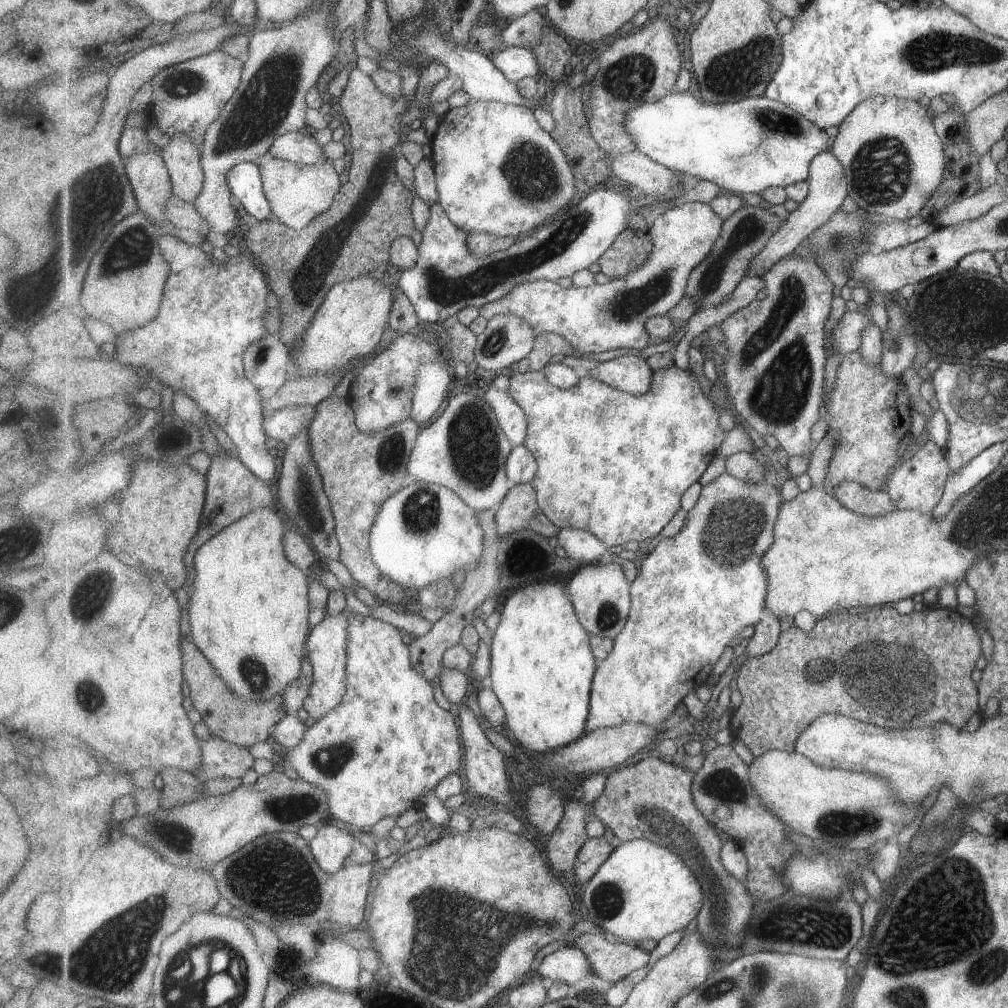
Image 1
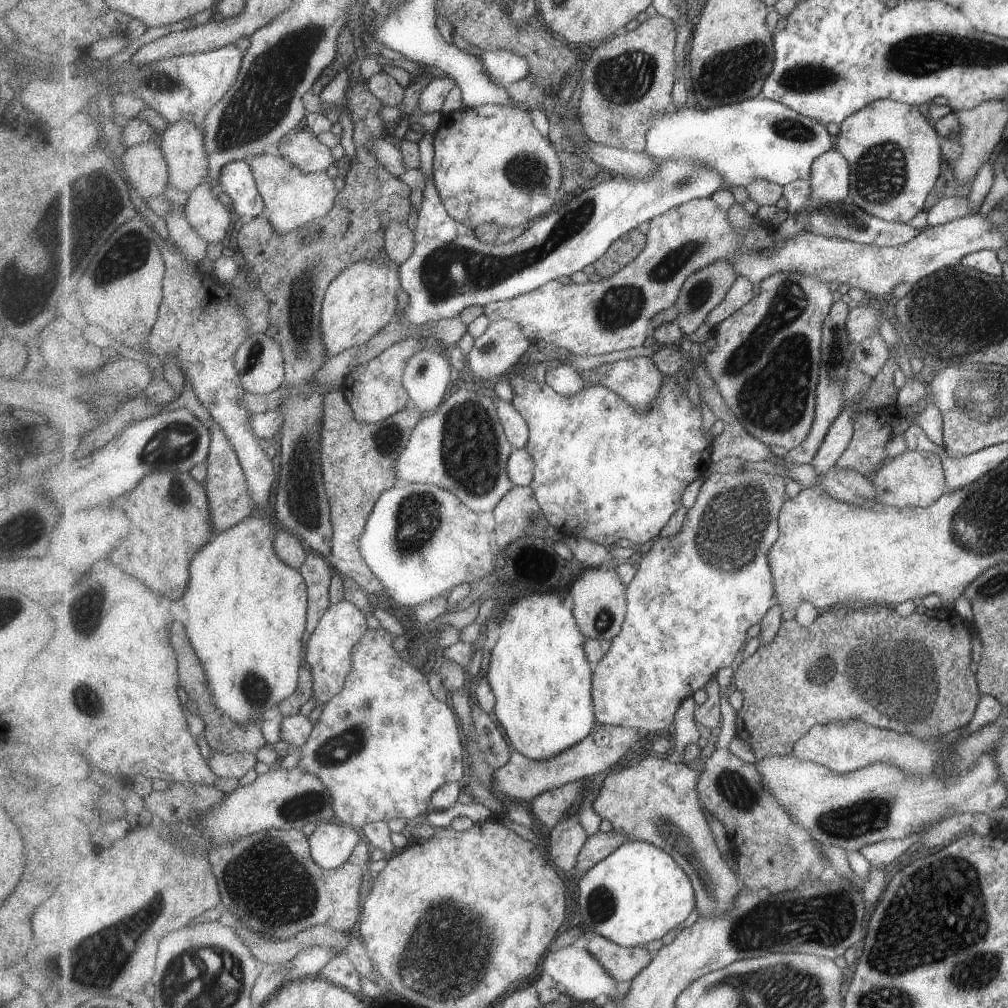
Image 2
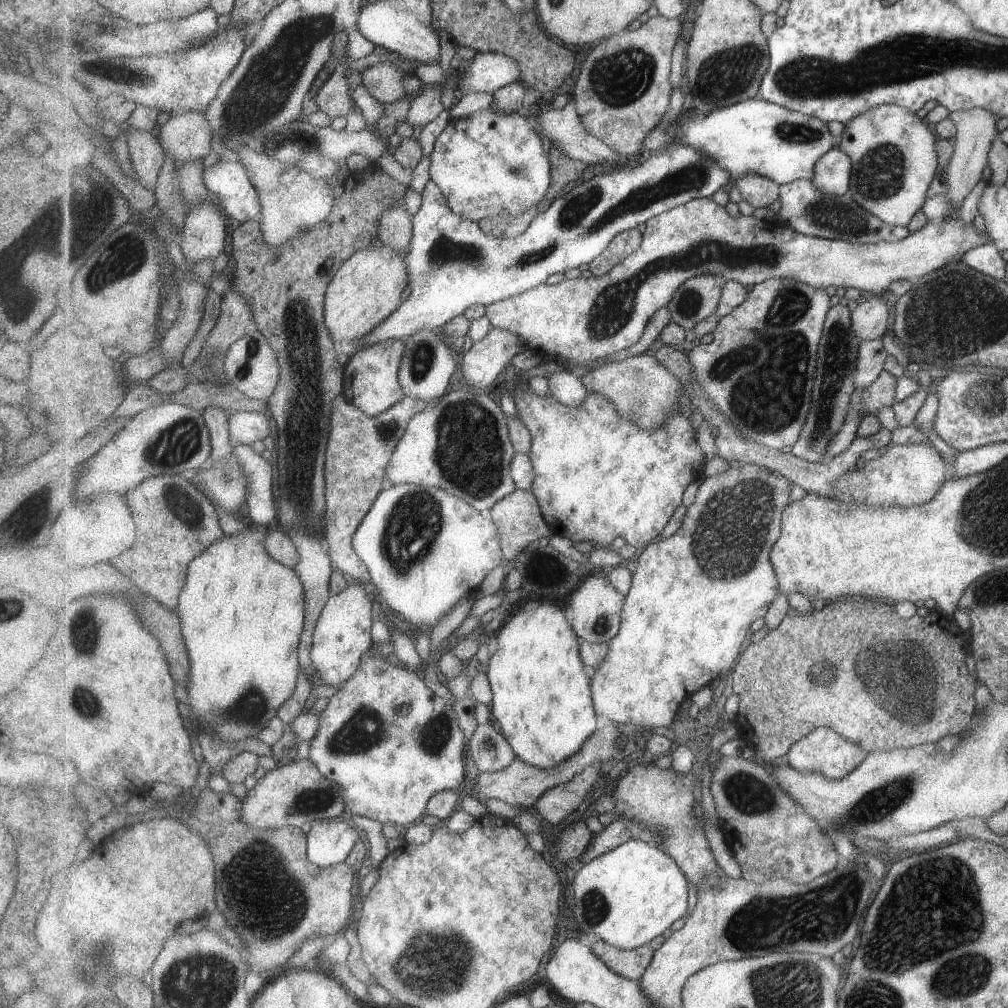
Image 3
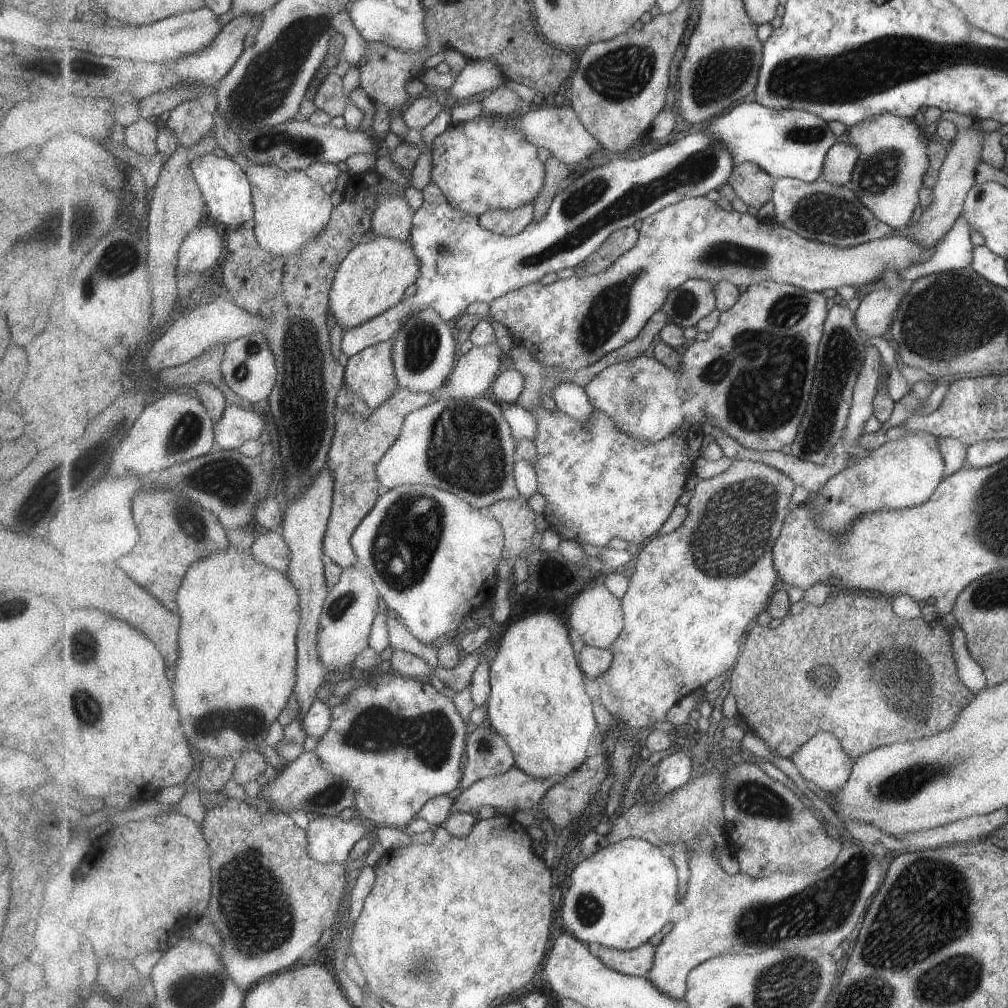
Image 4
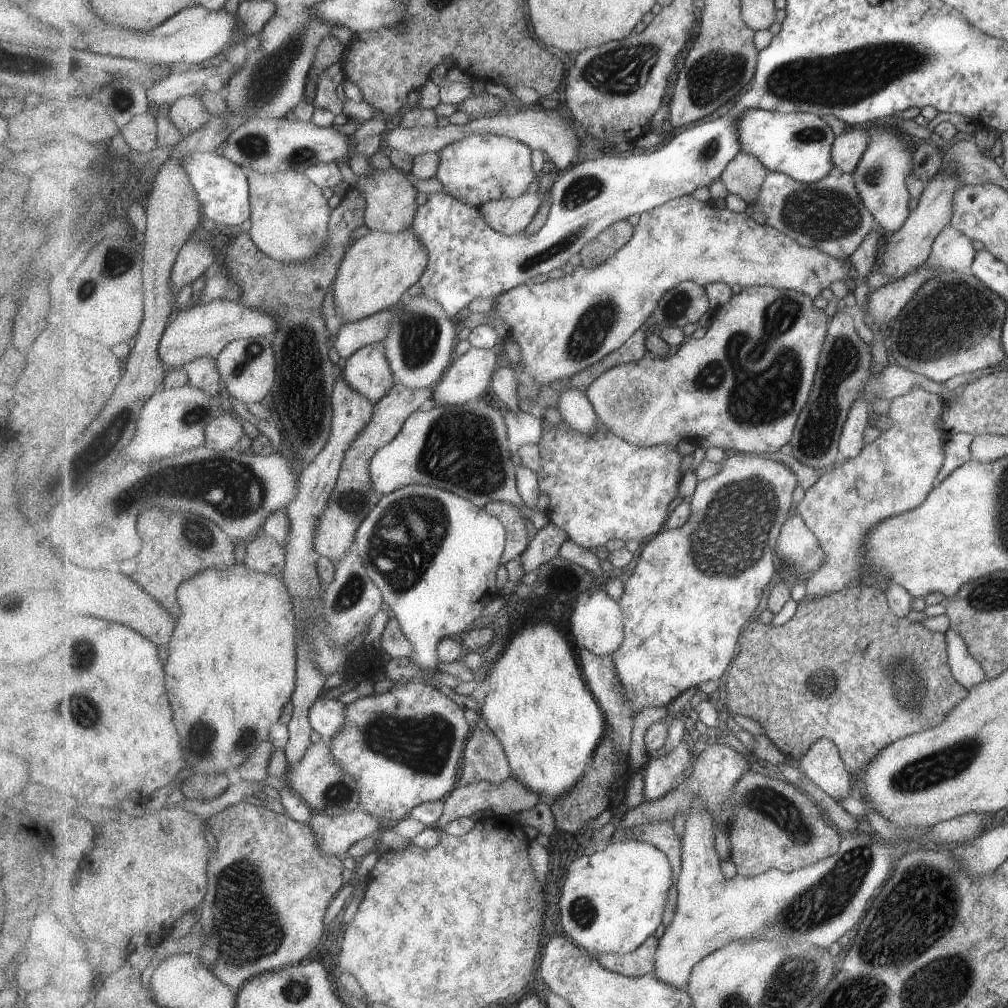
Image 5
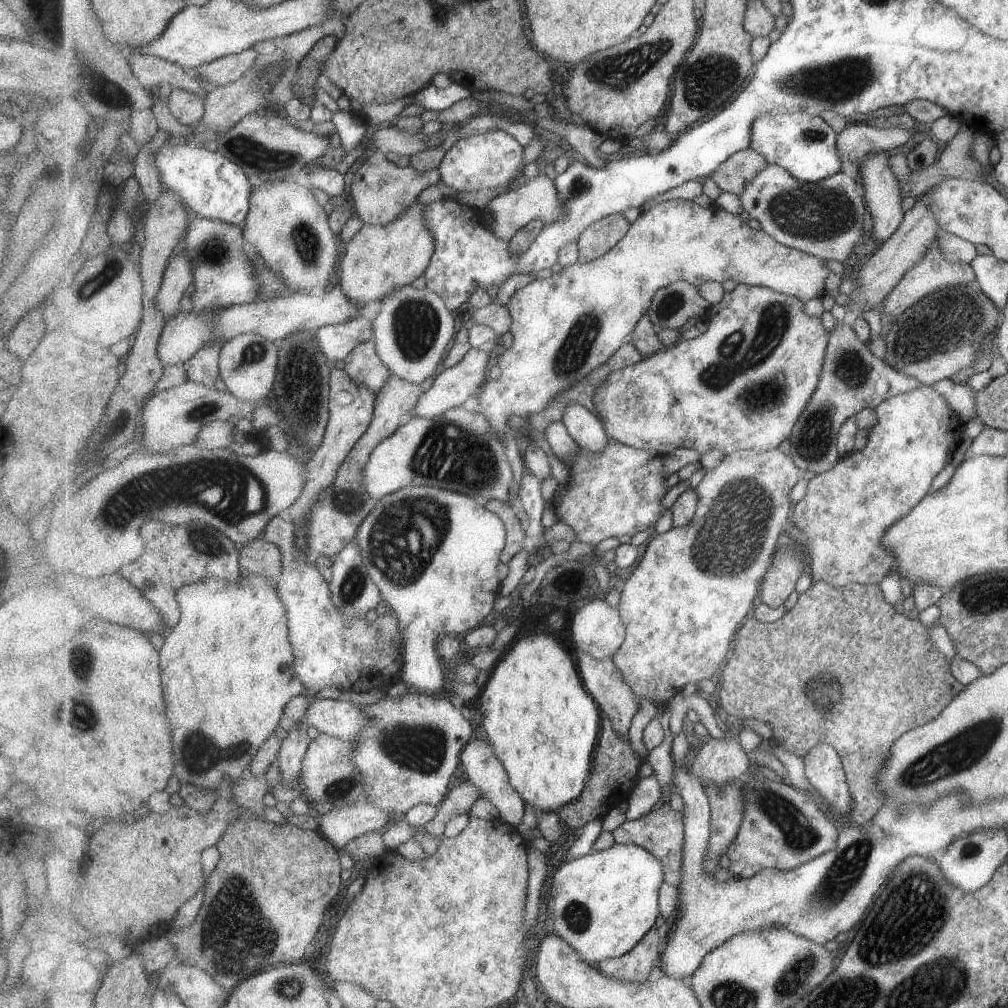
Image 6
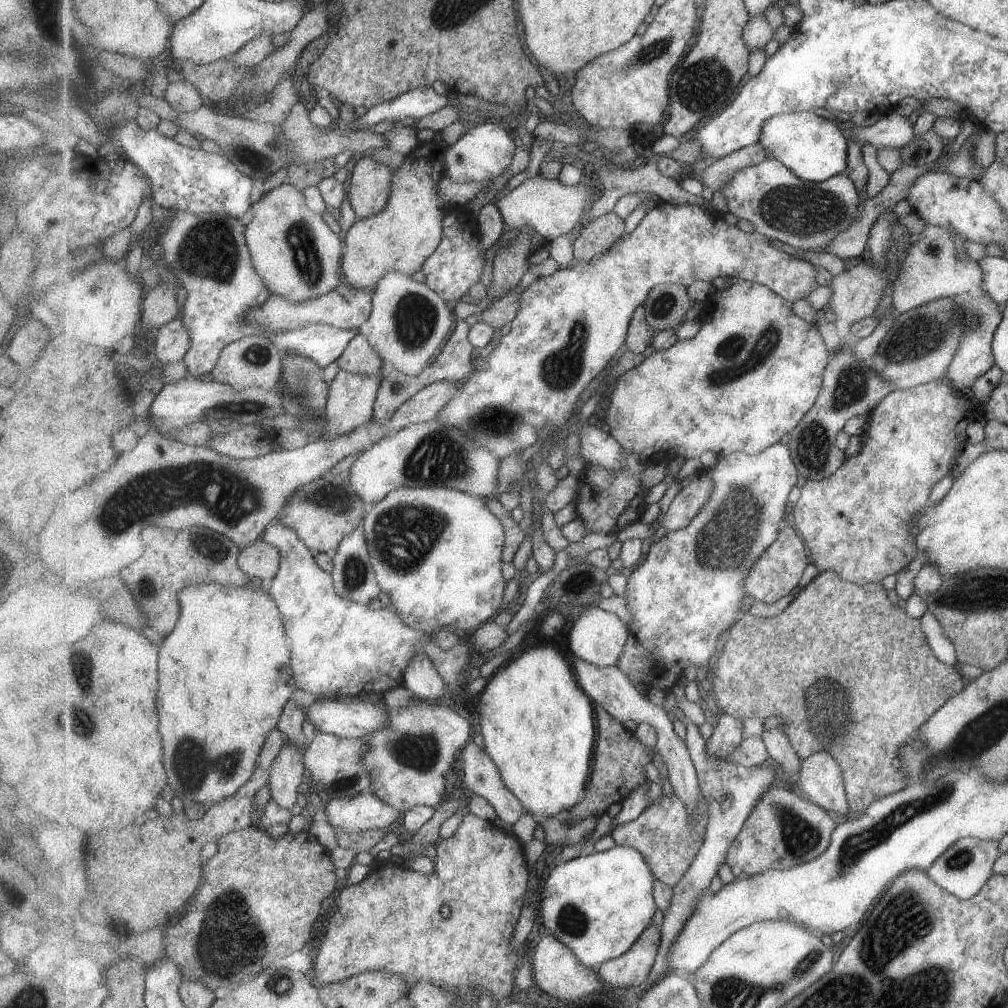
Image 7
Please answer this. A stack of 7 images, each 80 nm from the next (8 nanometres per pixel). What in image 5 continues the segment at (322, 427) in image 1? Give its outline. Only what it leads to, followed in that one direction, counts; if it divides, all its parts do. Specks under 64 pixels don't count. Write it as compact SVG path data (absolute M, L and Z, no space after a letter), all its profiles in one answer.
M401 383L396 385L375 405L375 412L371 422L361 431L361 434L345 453L342 469L338 478L337 486L332 492L331 502L322 516L318 535L316 538L316 552L319 558L329 557L337 564L346 559L346 556L354 550L354 540L357 529L369 516L373 508L379 504L381 495L374 489L372 474L370 471L371 461L376 452L389 444L404 428L405 421L422 406L434 394L434 388L424 389L409 388Z

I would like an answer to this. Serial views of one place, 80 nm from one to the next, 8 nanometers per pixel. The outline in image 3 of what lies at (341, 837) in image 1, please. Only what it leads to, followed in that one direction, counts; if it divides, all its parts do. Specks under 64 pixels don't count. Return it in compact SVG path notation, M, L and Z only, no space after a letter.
M347 817L315 822L308 832L308 857L320 867L345 863L363 833Z

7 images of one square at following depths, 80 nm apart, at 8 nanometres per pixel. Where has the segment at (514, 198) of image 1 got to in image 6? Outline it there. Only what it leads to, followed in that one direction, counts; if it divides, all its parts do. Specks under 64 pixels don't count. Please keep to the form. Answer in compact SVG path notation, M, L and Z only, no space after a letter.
M487 131L464 139L457 139L447 151L438 171L441 181L459 192L473 192L481 188L504 187L503 192L511 191L511 184L523 176L523 156L525 147L505 131Z

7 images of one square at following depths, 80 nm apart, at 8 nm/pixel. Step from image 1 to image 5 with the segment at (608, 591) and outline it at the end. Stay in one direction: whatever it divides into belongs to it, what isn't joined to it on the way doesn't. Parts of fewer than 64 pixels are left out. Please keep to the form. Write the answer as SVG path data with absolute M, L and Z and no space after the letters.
M605 589L593 590L588 601L575 607L573 612L575 614L571 616L571 624L573 624L573 628L571 628L573 638L571 639L578 650L585 647L595 654L609 655L613 654L625 640L624 611L621 608L620 601L613 600Z

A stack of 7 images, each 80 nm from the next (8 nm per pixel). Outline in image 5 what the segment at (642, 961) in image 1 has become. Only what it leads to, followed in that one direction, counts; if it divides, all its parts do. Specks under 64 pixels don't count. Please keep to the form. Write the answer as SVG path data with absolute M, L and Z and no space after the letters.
M649 937L637 950L626 955L607 953L597 956L597 959L605 968L613 972L624 974L627 977L641 977L654 972L659 944L660 940Z

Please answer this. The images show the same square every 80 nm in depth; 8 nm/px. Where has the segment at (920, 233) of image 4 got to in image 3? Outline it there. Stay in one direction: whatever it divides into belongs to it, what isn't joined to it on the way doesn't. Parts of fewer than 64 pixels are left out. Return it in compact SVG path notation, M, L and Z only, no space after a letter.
M982 108L951 111L947 117L955 125L956 133L952 139L953 152L946 168L946 191L943 195L952 202L954 214L946 217L943 221L950 221L955 218L963 197L975 186L975 183L982 176L983 168L987 165L987 151L991 146L993 138L998 136L995 123L999 119L987 109Z

